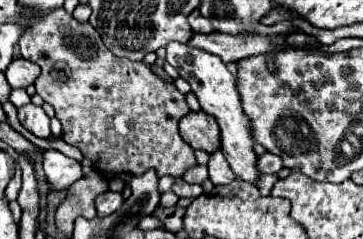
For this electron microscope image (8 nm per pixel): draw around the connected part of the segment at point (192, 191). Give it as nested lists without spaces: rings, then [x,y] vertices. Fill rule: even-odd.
[[[177,178],[171,190],[181,198],[197,198],[199,194],[203,194],[203,188],[199,184],[189,184],[183,178]]]

